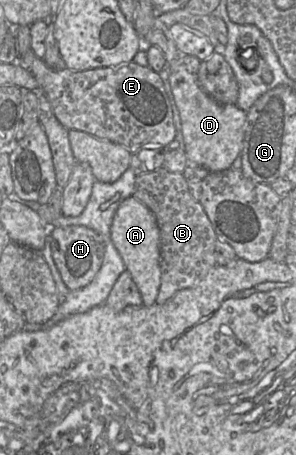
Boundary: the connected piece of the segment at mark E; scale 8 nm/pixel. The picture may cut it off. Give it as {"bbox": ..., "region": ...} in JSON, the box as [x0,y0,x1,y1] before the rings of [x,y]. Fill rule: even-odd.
{"bbox":[16,49,176,153],"region":[[[31,49],[18,56],[16,62],[33,74],[49,100],[55,117],[68,130],[80,130],[96,138],[120,144],[131,153],[144,147],[167,146],[175,140],[176,127],[164,83],[158,72],[148,66],[143,67],[132,61],[120,66],[84,71],[55,69],[37,57]]]}

